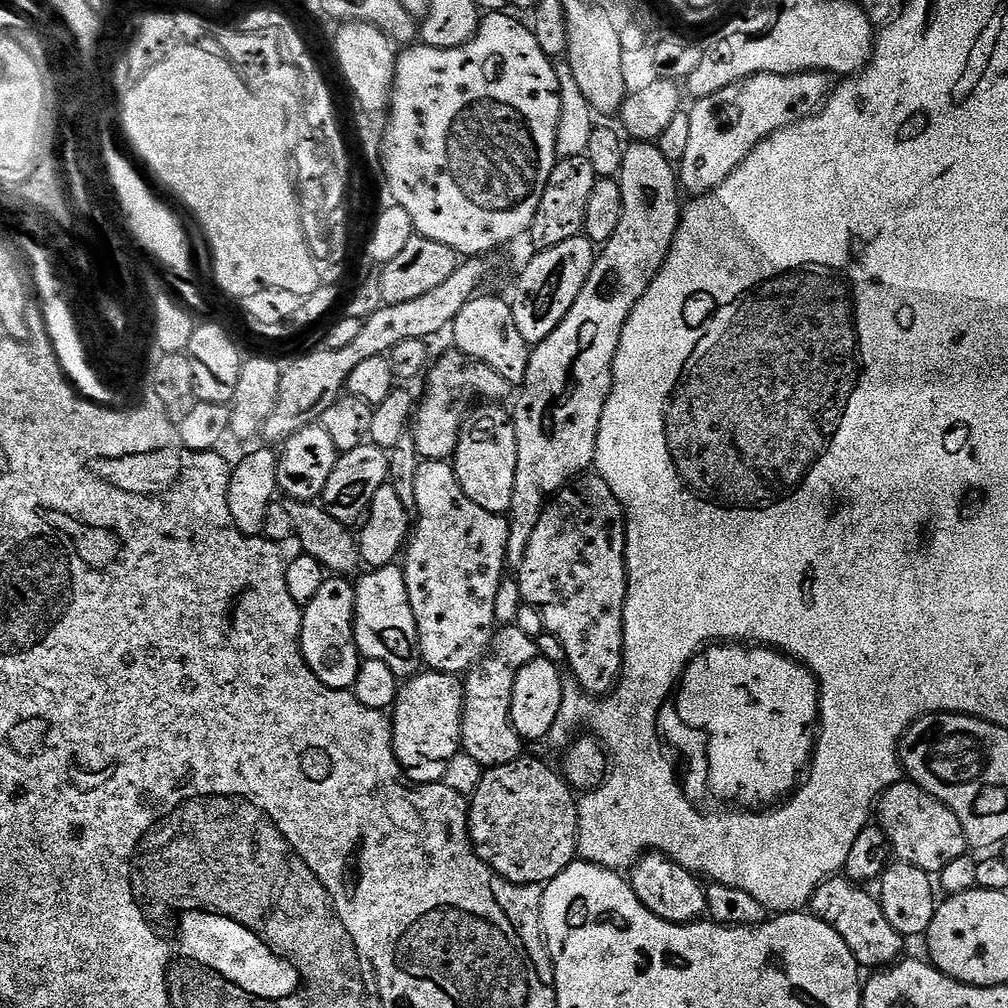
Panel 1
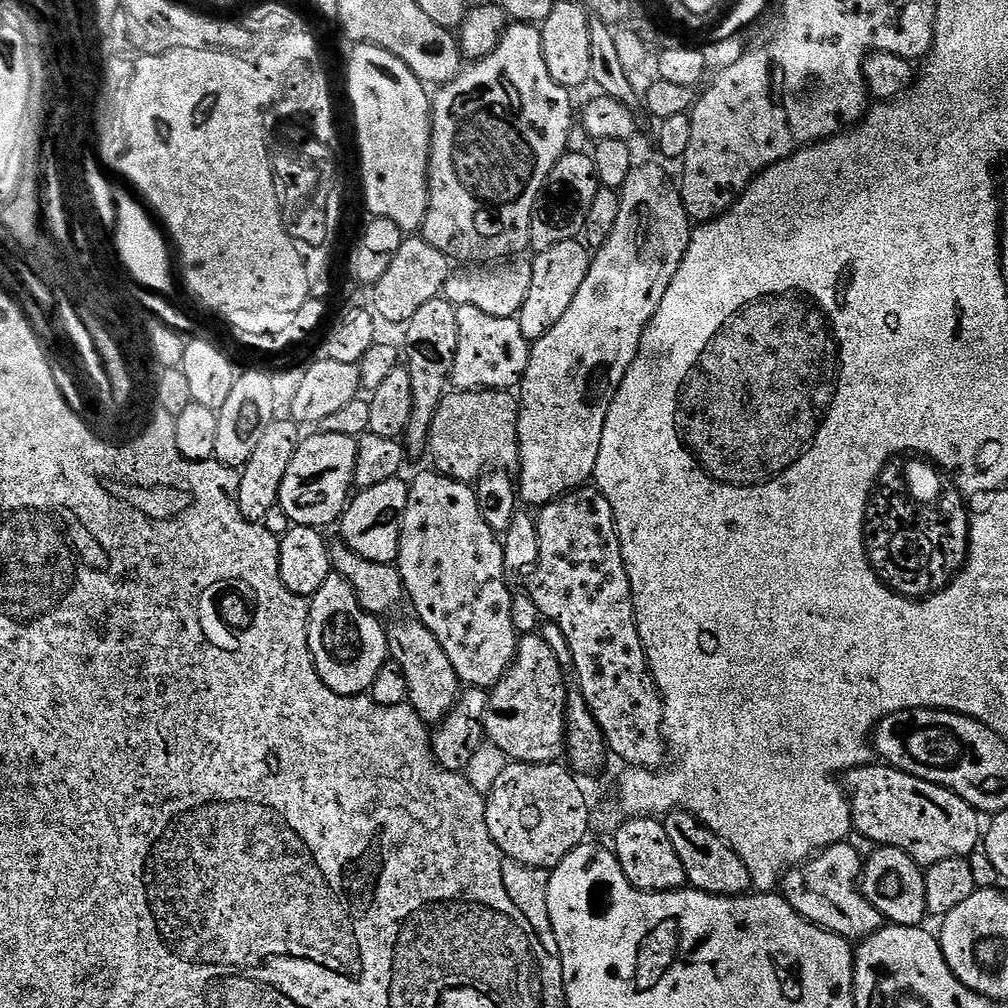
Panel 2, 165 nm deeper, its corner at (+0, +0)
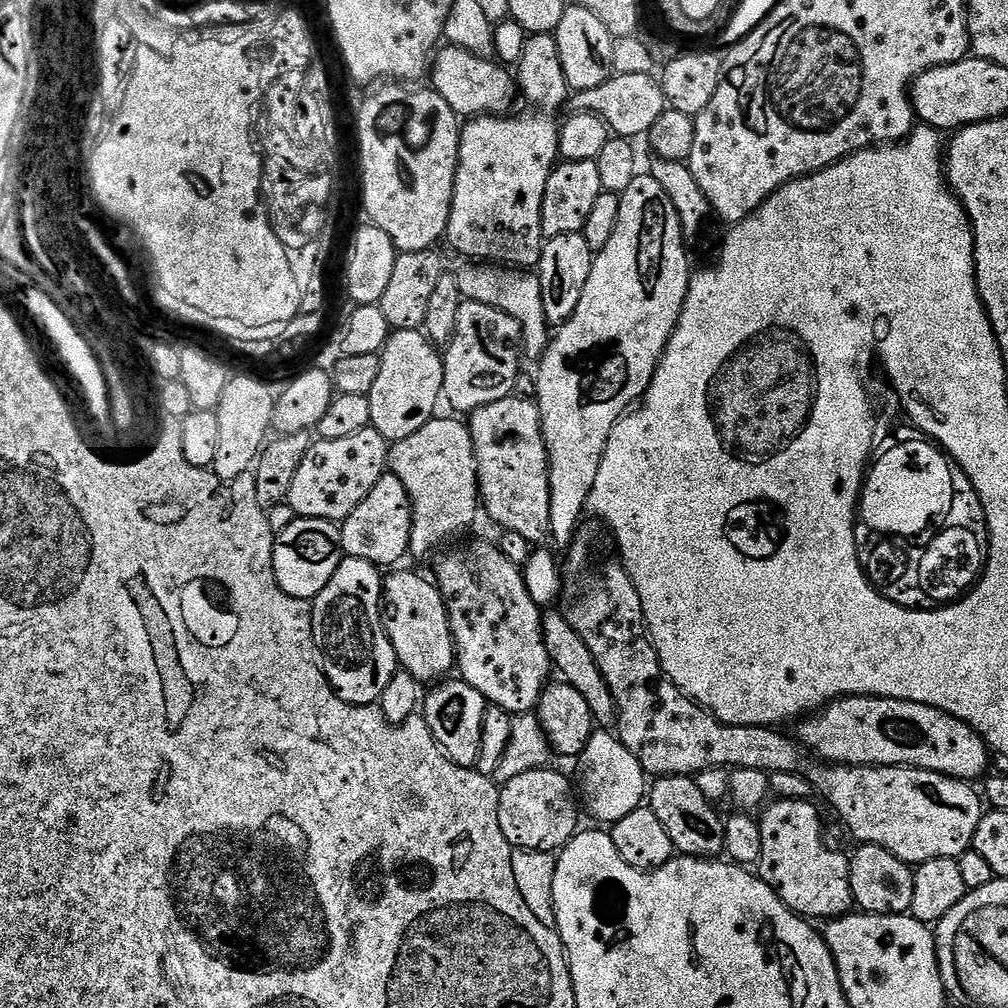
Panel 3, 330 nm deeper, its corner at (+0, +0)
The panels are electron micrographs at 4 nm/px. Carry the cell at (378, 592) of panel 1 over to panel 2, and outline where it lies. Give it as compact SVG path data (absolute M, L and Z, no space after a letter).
M415 618L396 620L386 628L388 634L388 655L402 666L402 674L406 674L410 703L412 709L422 717L429 726L439 725L441 720L452 712L456 701L462 695L462 685L454 666L450 666L450 658L446 658L446 650L438 643L438 638L426 630L426 626Z

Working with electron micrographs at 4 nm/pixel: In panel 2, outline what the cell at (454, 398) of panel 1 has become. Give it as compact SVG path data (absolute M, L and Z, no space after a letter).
M508 390L478 392L449 391L434 414L428 435L427 455L432 456L435 471L453 476L464 484L479 481L489 470L512 470L520 462L518 438L519 399Z

